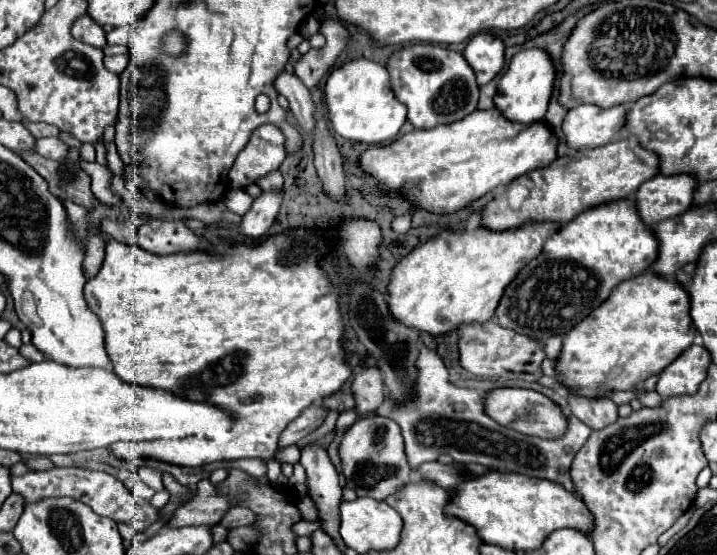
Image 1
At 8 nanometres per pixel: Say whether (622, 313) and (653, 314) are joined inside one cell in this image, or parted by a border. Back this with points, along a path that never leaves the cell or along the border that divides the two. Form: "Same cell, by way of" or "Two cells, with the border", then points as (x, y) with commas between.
Same cell, by way of (650, 319)

